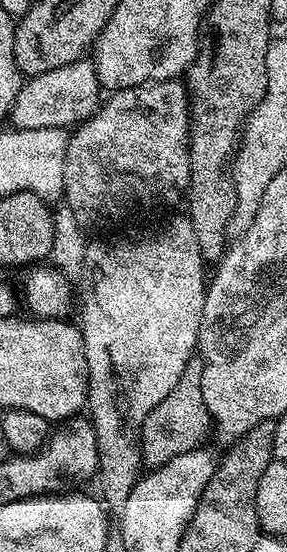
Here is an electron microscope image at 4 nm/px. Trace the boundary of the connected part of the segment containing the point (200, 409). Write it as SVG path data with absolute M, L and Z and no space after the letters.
M191 356L188 366L184 366L184 374L180 374L180 382L176 382L176 390L142 420L142 458L151 469L159 468L161 464L172 462L185 452L193 452L203 443L206 431L211 431L210 412L204 406L202 393L202 357Z

